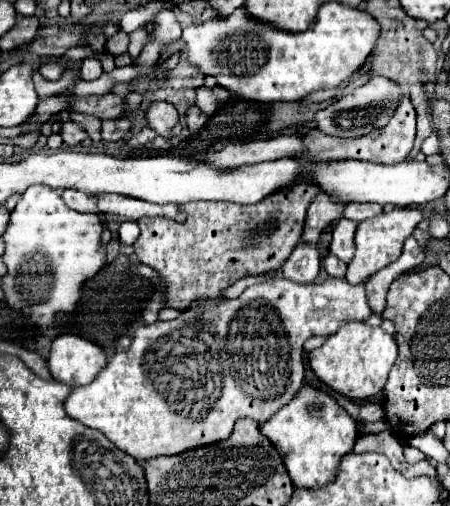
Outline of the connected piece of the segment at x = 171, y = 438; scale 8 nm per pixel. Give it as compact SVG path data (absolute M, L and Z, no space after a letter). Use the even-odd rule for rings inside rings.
M273 278L273 280L267 280L263 284L255 284L255 286L247 288L237 300L223 300L217 306L199 306L199 308L183 312L177 320L155 322L151 326L137 328L133 344L129 346L129 350L117 352L91 384L79 386L79 388L75 388L71 392L71 396L67 398L67 414L73 420L79 420L81 424L85 424L89 428L95 428L95 430L103 432L117 448L121 448L123 452L131 454L135 460L141 460L141 462L151 460L155 456L175 456L175 454L181 454L185 450L193 450L193 448L201 448L201 446L207 446L207 444L215 444L215 442L227 440L231 436L233 424L239 418L251 418L253 422L263 424L299 392L299 388L303 386L303 374L305 374L303 342L307 338L317 336L317 334L327 334L327 332L333 334L333 332L337 332L341 328L341 324L351 322L351 320L365 320L369 314L371 314L371 308L367 304L367 294L365 294L365 286L363 284L351 286L345 278L327 278L323 284L297 284L297 282L291 282L291 280L285 280L285 278ZM209 396L217 396L217 398L207 408Z

